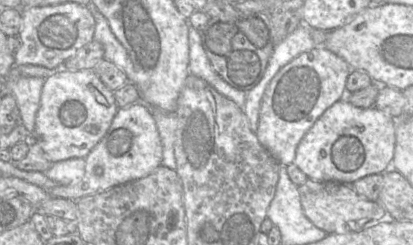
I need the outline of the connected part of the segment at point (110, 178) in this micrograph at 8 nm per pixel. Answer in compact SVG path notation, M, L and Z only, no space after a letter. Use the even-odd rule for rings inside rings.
M142 101L118 108L110 128L85 157L85 162L84 176L79 181L54 186L49 190L50 196L77 201L84 196L139 180L161 166L162 142L152 108Z

